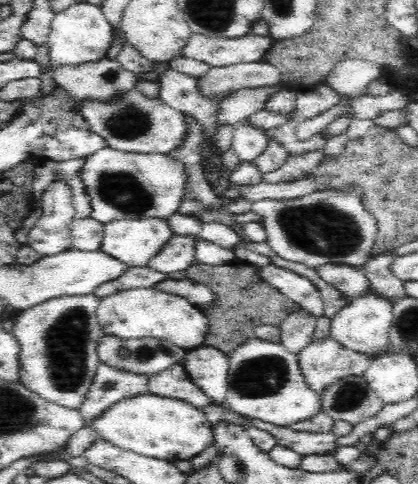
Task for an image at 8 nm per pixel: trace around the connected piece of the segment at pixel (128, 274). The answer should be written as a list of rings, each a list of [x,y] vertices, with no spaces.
[[[148,266],[129,267],[116,279],[108,280],[106,283],[99,285],[93,291],[93,294],[102,299],[121,291],[153,287],[155,283],[164,281],[166,278],[168,278],[168,275],[158,273]]]

